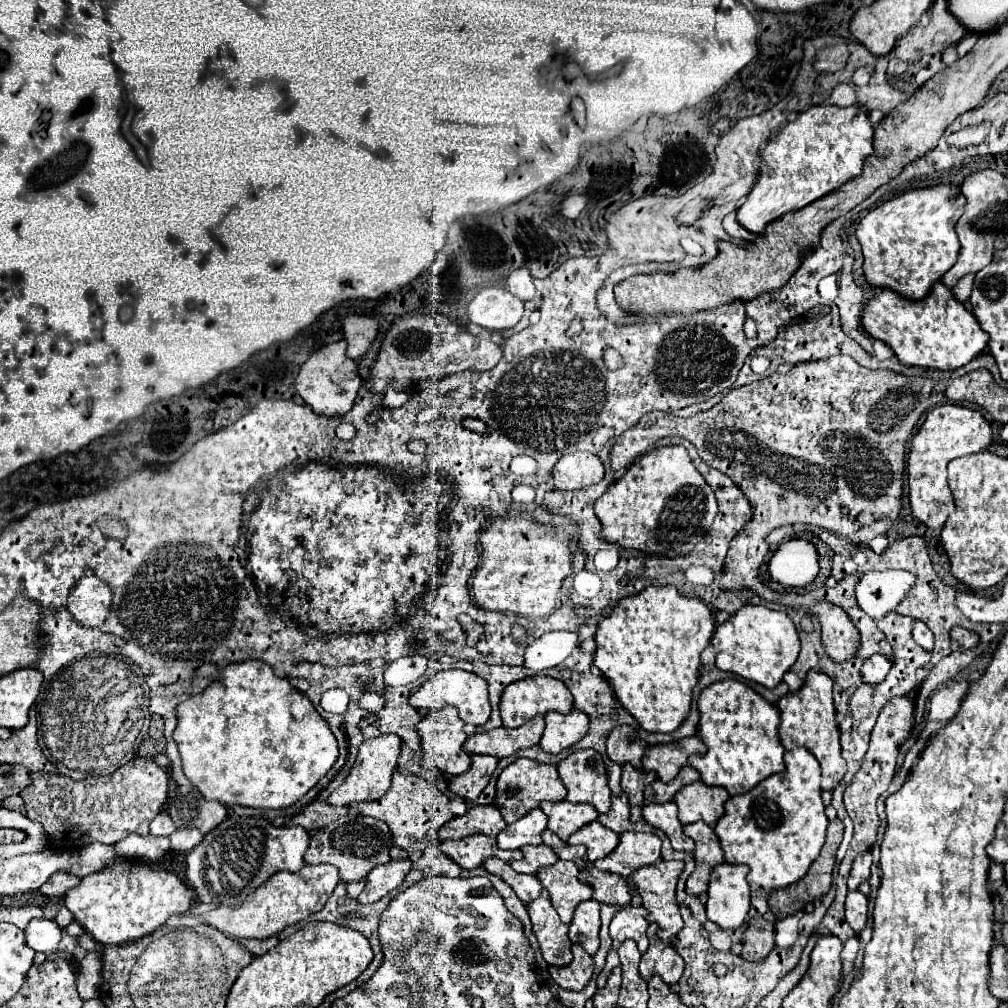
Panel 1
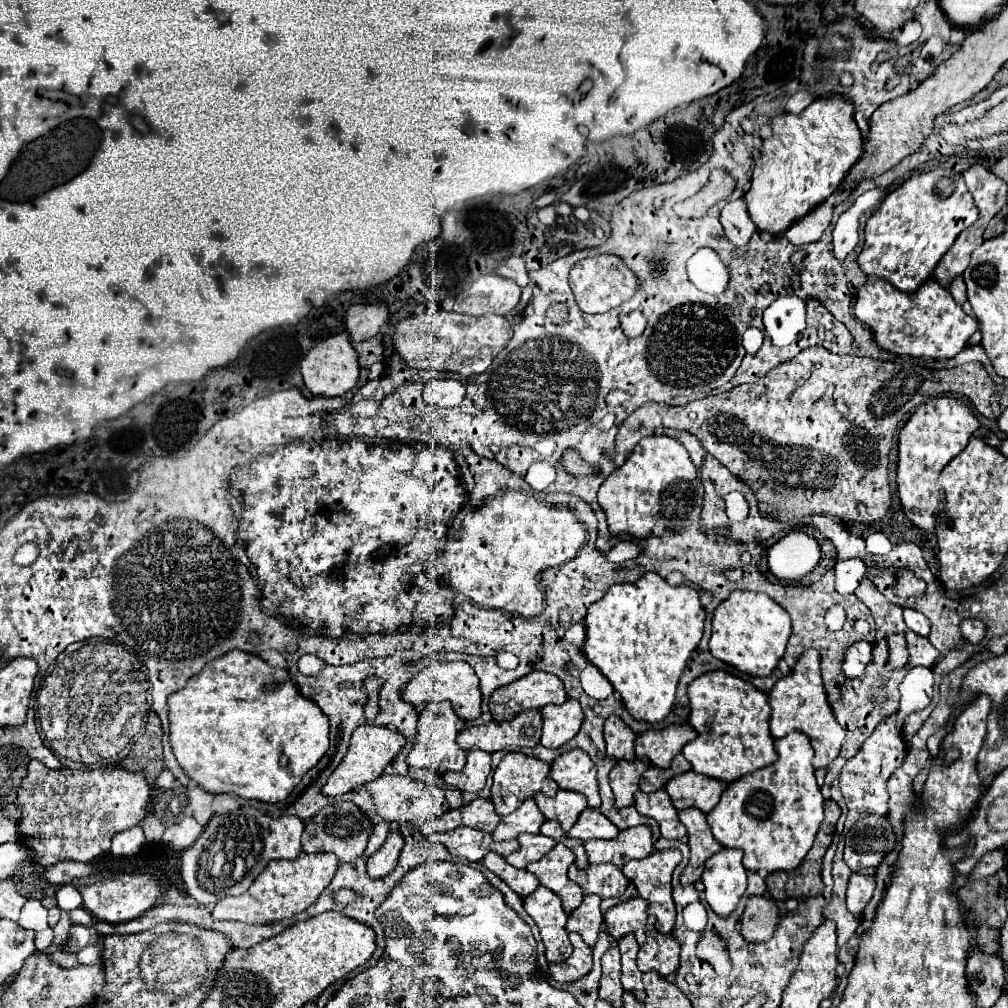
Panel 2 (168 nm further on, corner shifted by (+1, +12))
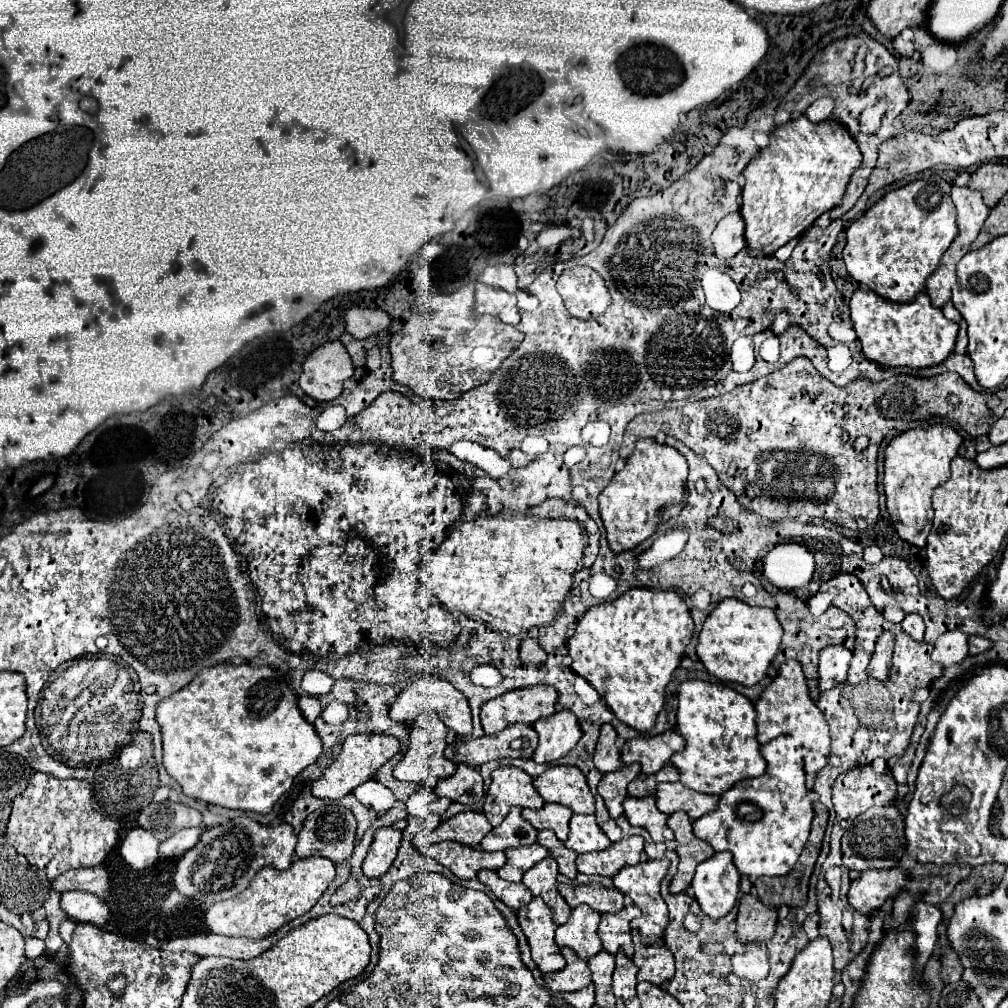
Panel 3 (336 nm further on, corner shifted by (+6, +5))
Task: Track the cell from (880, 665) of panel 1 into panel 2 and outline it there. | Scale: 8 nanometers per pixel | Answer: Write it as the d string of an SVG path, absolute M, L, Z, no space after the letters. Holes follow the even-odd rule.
M869 641L853 643L845 653L845 663L843 663L845 675L861 677L865 673L867 665L871 663L871 659L873 659L873 643L869 643Z

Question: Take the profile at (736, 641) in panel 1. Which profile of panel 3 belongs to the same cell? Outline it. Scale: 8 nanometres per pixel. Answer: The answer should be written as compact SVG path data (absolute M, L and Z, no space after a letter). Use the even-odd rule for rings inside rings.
M722 600L704 620L698 634L696 654L706 670L722 682L738 682L744 686L758 684L778 652L782 626L770 608L748 606L740 600Z

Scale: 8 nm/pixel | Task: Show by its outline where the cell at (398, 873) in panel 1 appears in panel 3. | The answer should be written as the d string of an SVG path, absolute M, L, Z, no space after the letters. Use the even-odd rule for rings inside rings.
M378 828L374 834L374 840L368 848L368 854L362 862L362 872L368 878L380 878L386 874L386 870L392 866L398 846L400 846L402 832L394 828Z

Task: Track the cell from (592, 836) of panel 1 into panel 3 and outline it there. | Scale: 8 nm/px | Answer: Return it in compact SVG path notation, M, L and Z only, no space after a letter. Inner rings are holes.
M572 814L570 836L564 842L564 846L574 850L576 854L588 854L588 852L606 850L610 846L610 840L608 840L608 836L604 836L604 832L600 832L594 814L590 814L590 816Z

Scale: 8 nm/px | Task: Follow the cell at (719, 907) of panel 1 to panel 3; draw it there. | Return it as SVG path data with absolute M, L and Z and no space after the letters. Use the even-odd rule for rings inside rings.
M718 852L696 868L692 888L702 912L710 918L726 916L740 892L740 874L732 864L730 852Z

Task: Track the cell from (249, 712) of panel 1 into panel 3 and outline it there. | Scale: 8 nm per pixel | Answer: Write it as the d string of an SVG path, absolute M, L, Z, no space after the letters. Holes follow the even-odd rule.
M216 664L212 668L204 668L188 686L184 686L182 690L178 690L176 694L164 698L158 706L156 706L156 720L160 724L162 730L162 748L164 748L164 756L162 756L162 764L168 770L168 774L182 786L184 794L196 800L204 800L208 804L216 804L222 808L230 808L230 810L250 810L250 812L258 812L258 814L268 814L274 806L274 802L292 786L292 780L298 772L302 772L306 766L314 764L322 752L322 742L320 736L316 734L314 726L310 722L306 722L306 718L302 716L300 708L298 708L298 700L294 690L282 680L282 676L278 676L270 666L250 666L250 664L240 664L240 666L232 666L232 664Z

